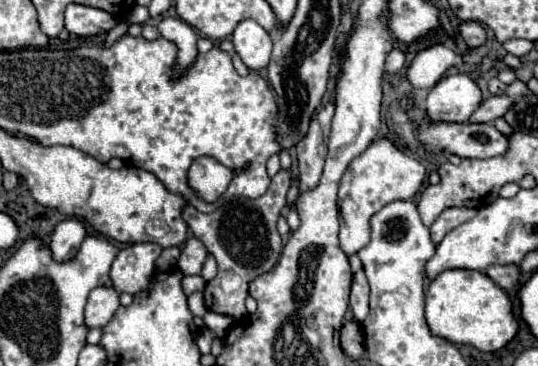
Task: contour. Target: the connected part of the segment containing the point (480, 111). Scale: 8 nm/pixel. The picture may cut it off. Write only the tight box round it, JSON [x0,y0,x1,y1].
[468,97,514,123]

